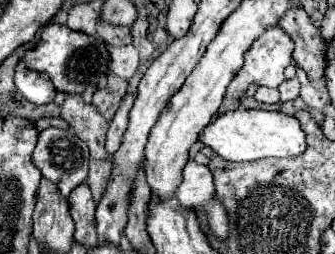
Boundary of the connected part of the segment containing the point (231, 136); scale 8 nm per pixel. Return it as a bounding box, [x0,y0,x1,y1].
[199,109,305,161]

